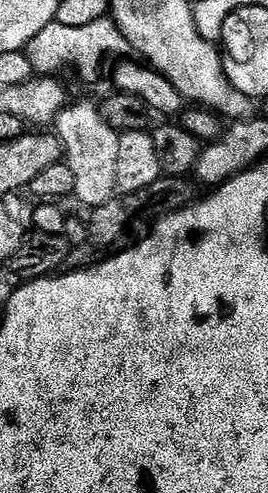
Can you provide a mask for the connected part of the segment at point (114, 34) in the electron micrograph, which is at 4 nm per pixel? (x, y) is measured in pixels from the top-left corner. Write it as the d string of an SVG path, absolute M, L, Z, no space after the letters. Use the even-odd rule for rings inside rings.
M111 16L98 19L98 23L89 23L86 27L66 27L66 23L51 21L34 39L30 39L27 54L32 60L32 68L40 75L56 75L61 71L63 65L73 65L84 77L96 77L100 68L107 63L108 57L119 58L127 50L130 44L116 22ZM120 53L120 54L119 54Z

